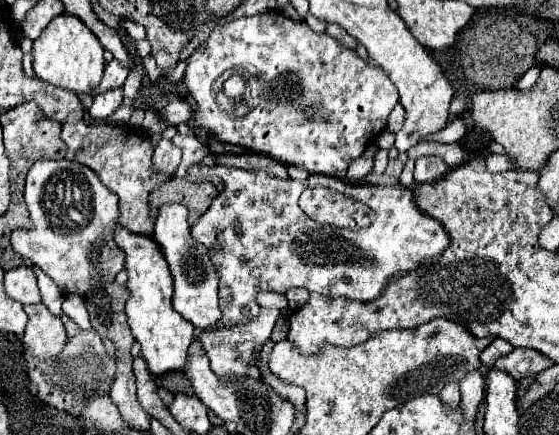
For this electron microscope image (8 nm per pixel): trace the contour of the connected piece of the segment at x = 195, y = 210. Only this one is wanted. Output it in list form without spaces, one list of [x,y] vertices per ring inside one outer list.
[[[171,178],[151,194],[151,204],[161,208],[165,204],[183,204],[189,208],[189,224],[195,224],[211,206],[217,188],[211,182],[189,182],[185,178]]]

